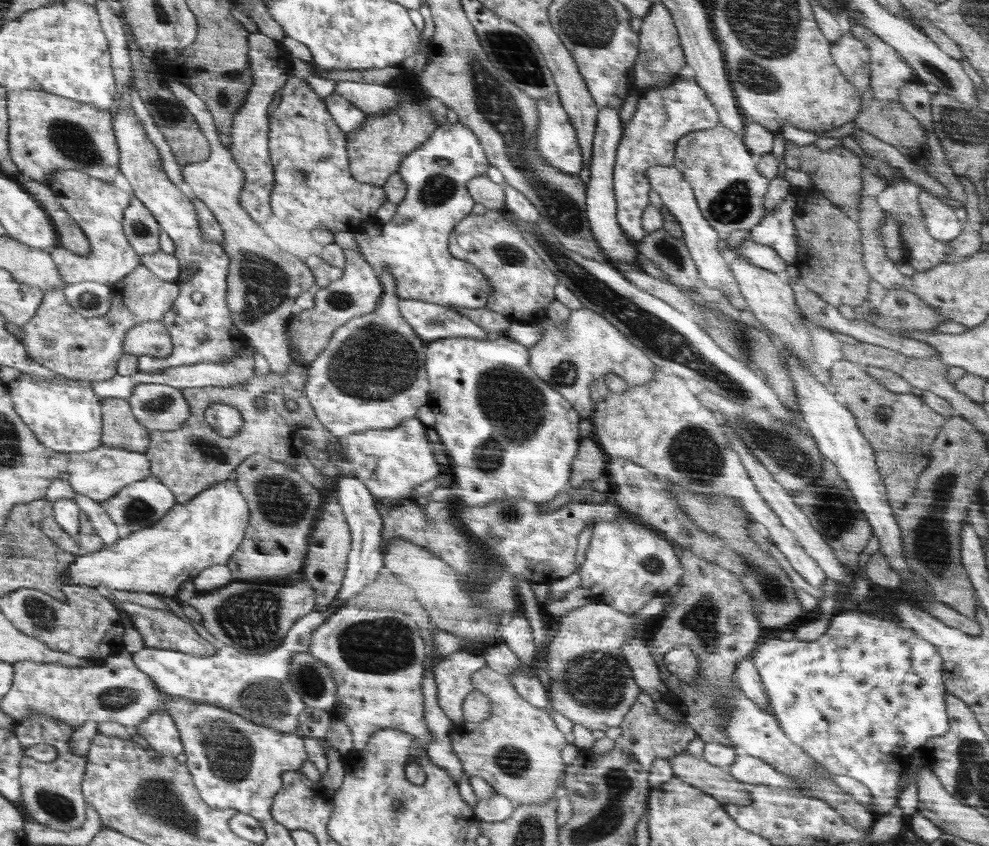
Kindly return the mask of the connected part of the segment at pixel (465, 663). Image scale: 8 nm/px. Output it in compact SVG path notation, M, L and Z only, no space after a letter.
M458 651L433 665L441 709L453 724L465 722L465 698L473 692L473 675L486 667L484 654Z

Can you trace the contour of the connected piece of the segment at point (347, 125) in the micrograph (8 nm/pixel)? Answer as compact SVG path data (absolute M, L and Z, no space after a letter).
M337 92L332 93L325 98L326 106L329 113L334 118L346 135L357 131L361 124L369 117L368 113L361 109L361 107L354 106L348 98L342 98Z

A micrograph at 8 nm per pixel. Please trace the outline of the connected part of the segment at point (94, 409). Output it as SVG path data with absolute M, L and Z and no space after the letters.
M27 373L8 384L17 412L29 428L36 432L40 442L53 448L56 452L76 453L90 452L104 445L103 402L94 392L93 382L76 381L68 377L43 379Z

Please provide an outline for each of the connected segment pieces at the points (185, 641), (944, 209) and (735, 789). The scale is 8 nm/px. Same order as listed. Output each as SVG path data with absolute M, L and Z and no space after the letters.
M126 605L124 609L134 619L148 647L180 650L199 657L218 654L216 645L202 638L192 624L171 610L153 610L137 605Z
M922 190L918 203L925 216L927 229L935 239L948 243L964 232L964 223L956 217L954 205L948 200Z
M680 753L666 758L673 776L713 795L722 803L745 805L752 801L753 784L740 782L723 767L690 753Z

